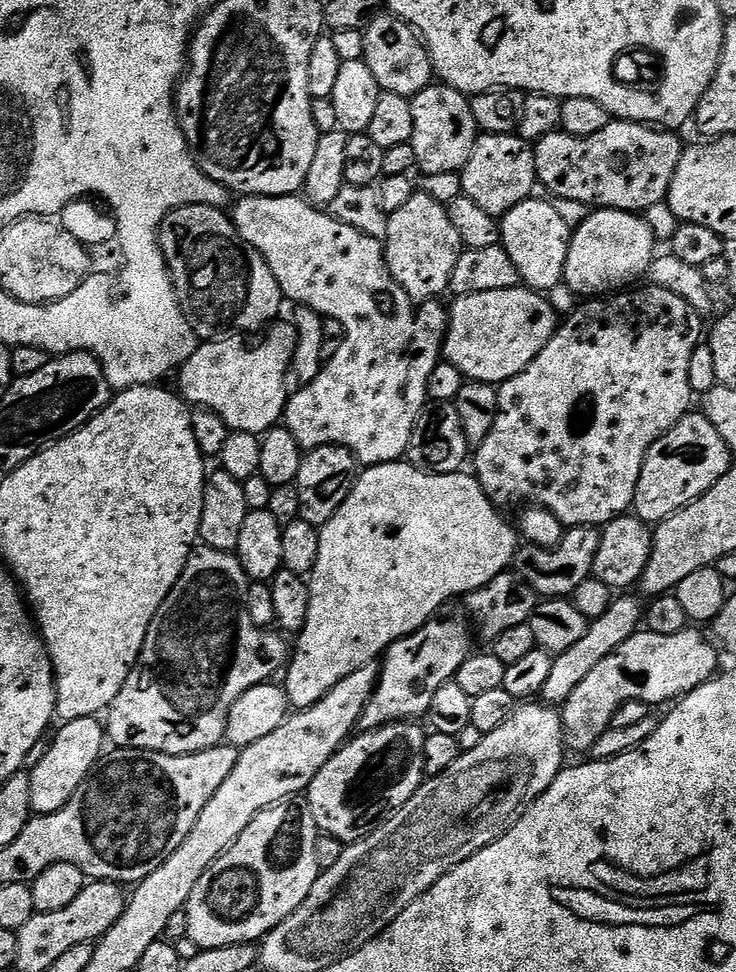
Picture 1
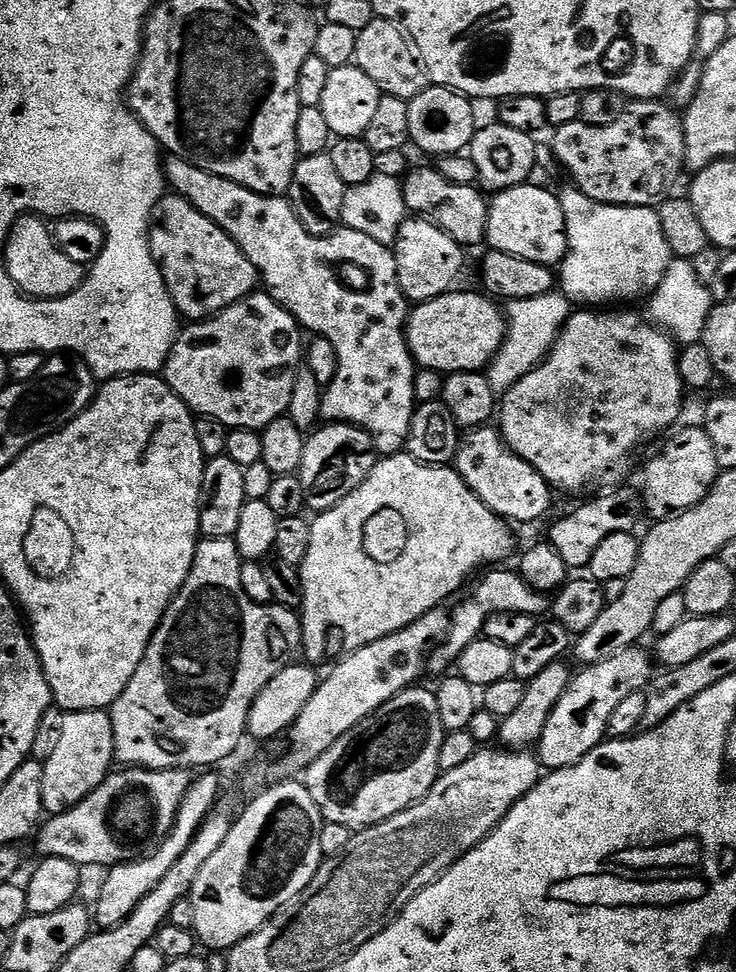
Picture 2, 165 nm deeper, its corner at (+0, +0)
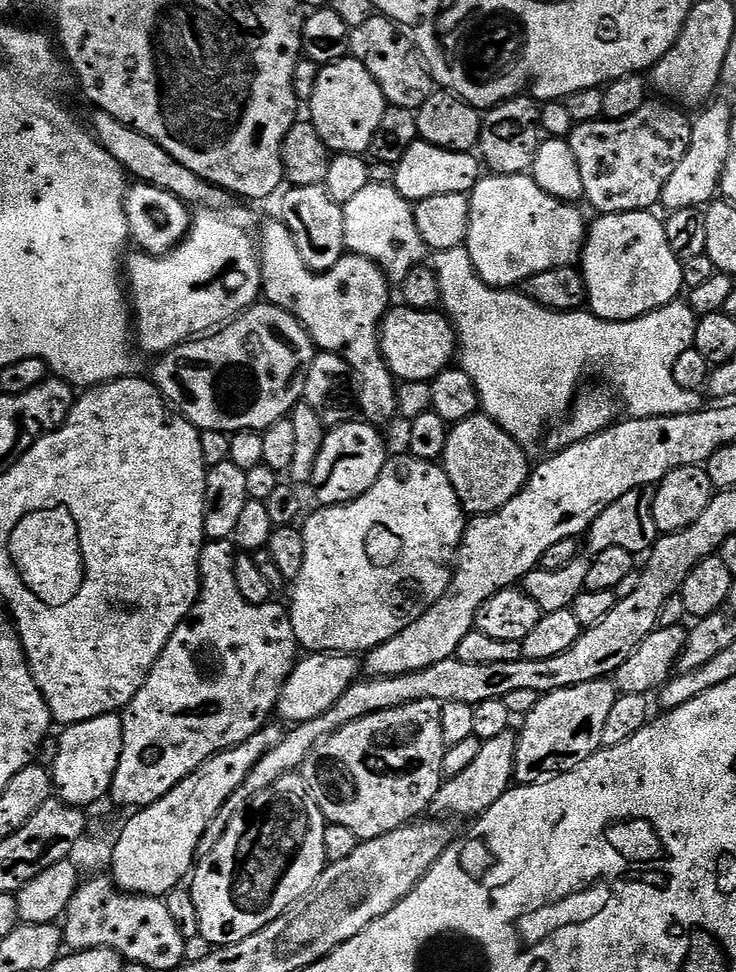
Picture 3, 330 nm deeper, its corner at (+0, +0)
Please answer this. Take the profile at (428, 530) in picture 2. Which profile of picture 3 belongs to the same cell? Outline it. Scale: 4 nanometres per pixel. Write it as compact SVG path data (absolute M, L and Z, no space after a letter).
M411 454L404 456L393 455L384 465L382 474L366 494L362 494L356 500L348 504L329 504L317 507L316 513L302 524L304 541L306 542L306 562L302 562L302 574L294 581L296 588L292 592L292 604L290 603L290 615L297 645L309 653L314 652L350 652L353 654L367 654L380 644L385 644L390 638L394 638L396 632L406 630L410 622L414 622L434 602L444 597L444 591L450 586L454 571L454 557L460 550L460 539L464 536L466 527L466 513L460 505L458 494L439 463L430 460L420 460Z

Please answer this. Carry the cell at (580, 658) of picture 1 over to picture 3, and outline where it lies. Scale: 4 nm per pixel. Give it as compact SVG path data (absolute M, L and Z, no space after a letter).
M508 731L506 734L498 734L498 738L490 738L481 743L478 750L478 758L462 770L462 774L445 779L440 785L438 794L432 800L431 811L440 818L452 818L448 816L472 816L478 818L502 794L513 787L516 774L516 746L518 736L515 731Z

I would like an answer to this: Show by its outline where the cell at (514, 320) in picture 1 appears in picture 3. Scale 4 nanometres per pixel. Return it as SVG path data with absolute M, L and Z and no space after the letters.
M407 306L393 307L380 326L380 349L388 369L397 381L427 380L453 363L458 352L458 337L451 320L440 310L421 310Z

